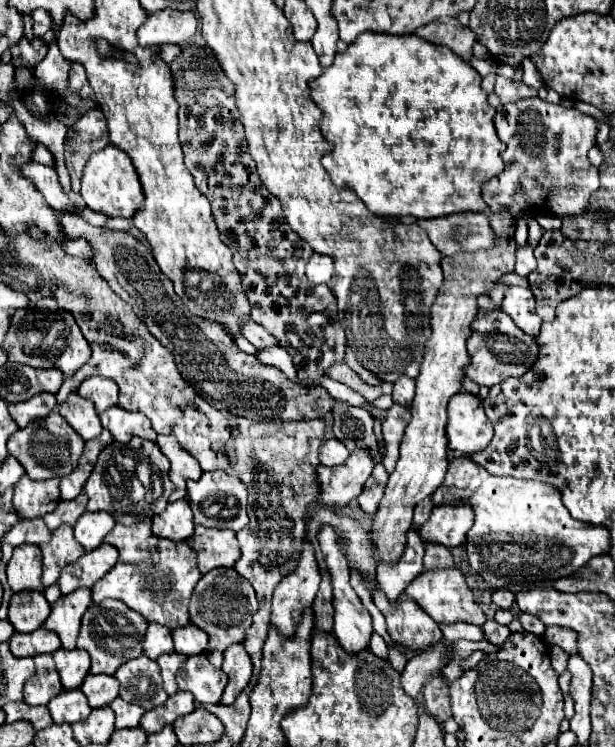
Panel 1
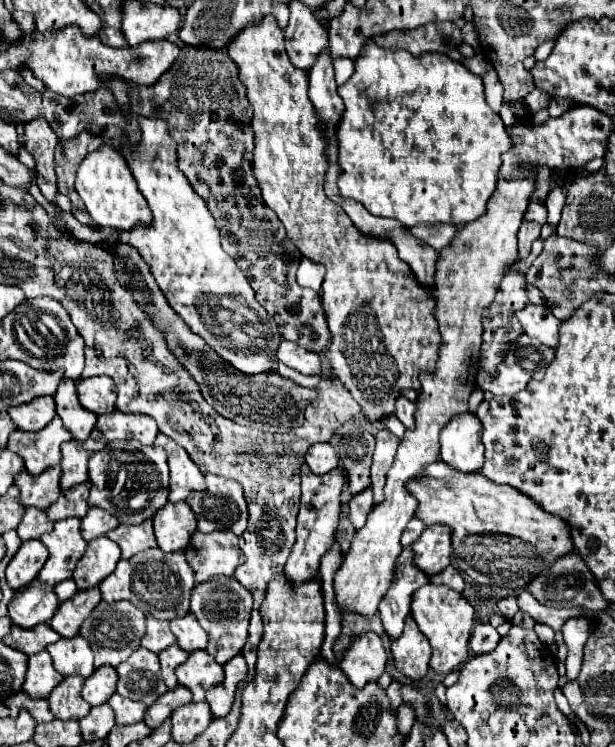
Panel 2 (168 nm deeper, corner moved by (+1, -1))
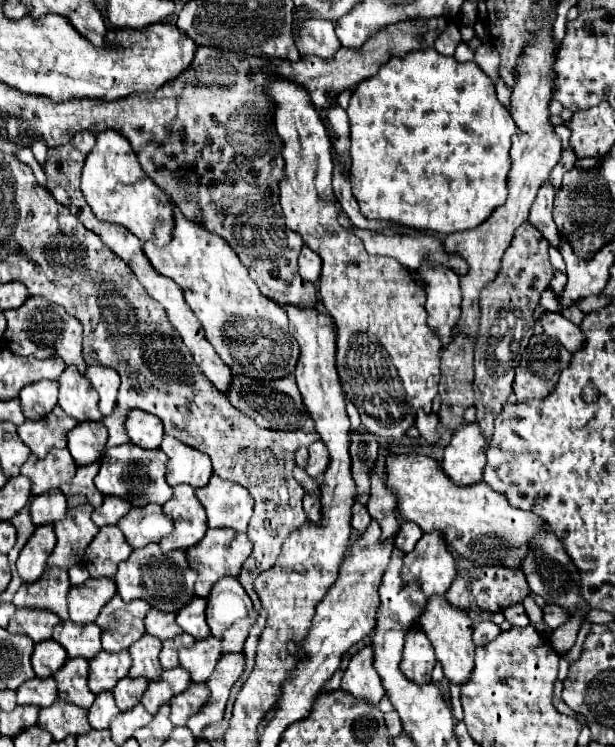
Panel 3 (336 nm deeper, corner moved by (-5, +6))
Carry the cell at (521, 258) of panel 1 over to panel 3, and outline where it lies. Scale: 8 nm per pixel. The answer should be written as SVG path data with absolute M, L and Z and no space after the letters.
M546 180L542 184L542 188L538 190L538 196L532 204L532 210L530 210L530 224L534 224L534 228L538 228L538 232L542 232L542 236L558 248L558 228L552 220L552 202L554 202L554 188L550 184L550 180Z

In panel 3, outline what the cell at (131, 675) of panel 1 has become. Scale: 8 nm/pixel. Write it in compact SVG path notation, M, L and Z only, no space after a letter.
M144 634L138 642L134 642L132 648L128 650L134 660L130 668L130 676L134 678L144 676L148 682L160 680L162 678L162 666L158 662L160 650L162 650L162 642L148 634Z

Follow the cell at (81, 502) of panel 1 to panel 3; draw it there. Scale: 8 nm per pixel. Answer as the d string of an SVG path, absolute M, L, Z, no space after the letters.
M98 462L90 466L80 466L74 480L68 484L62 484L62 492L68 500L68 506L80 506L80 504L92 504L98 508L104 500L104 496L94 486L94 476L98 474Z

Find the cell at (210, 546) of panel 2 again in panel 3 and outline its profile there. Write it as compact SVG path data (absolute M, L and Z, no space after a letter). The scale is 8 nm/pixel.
M208 528L206 536L194 544L194 548L188 548L188 562L194 570L198 570L196 580L196 596L206 598L210 588L224 576L238 576L244 560L252 554L252 544L242 532L234 532L230 528Z

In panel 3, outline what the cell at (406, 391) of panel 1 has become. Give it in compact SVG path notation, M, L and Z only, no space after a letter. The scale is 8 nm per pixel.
M418 412L414 418L414 424L420 432L420 436L430 442L430 444L438 444L440 442L440 424L438 424L438 416L436 414L426 414L426 412Z

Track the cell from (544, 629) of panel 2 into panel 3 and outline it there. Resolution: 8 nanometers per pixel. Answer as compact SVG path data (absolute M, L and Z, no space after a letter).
M546 604L544 606L544 622L554 630L554 628L558 628L562 622L566 622L570 618L570 614L568 614L568 610L564 610L564 608L560 608L560 606L550 606L550 604Z

